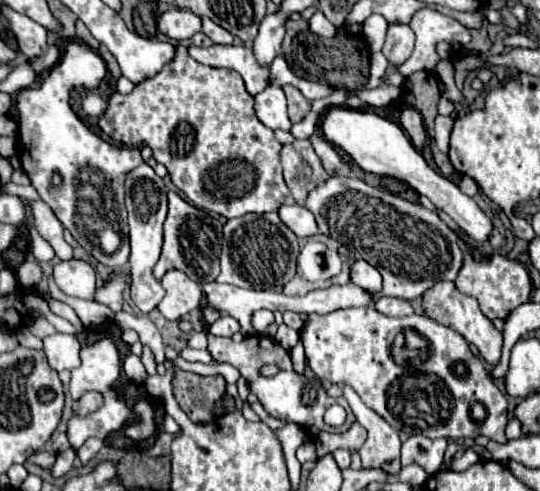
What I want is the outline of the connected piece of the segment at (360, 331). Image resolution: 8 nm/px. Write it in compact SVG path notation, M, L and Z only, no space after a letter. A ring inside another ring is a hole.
M363 306L363 308L335 310L325 316L311 314L307 318L305 330L301 332L301 338L303 338L303 346L305 346L305 356L307 356L309 366L317 378L329 380L331 384L337 384L341 388L345 384L353 386L353 390L361 396L361 400L369 408L373 408L379 416L383 416L395 430L405 432L405 434L423 434L429 438L451 438L451 440L487 436L489 440L505 444L505 440L507 440L505 426L509 422L507 400L501 394L501 390L493 384L493 380L489 378L483 364L473 356L467 340L461 334L457 334L455 330L451 330L427 316L411 314L405 318L389 318L389 316L383 316L381 312L377 312L373 306ZM405 328L417 330L429 342L429 354L417 366L415 364L401 366L395 362L395 358L391 354L395 336L399 332L403 332ZM409 400L413 400L413 404L415 404L415 410L417 410L415 418L413 416L409 418L403 414ZM475 402L481 402L487 410L487 418L483 422L475 422L471 418L471 404L475 404Z

